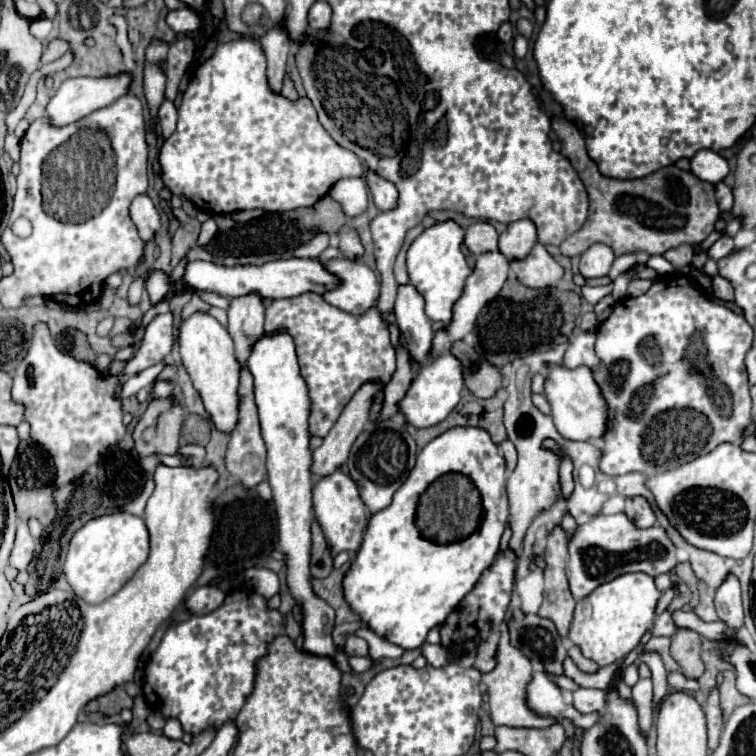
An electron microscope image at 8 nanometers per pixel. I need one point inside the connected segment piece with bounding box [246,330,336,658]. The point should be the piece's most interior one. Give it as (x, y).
(281, 395)

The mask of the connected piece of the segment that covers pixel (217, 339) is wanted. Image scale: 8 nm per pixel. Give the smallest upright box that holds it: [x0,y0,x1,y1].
[180,312,242,434]

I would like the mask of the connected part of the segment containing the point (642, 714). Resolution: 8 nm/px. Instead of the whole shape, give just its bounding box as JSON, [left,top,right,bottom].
[632,678,653,738]

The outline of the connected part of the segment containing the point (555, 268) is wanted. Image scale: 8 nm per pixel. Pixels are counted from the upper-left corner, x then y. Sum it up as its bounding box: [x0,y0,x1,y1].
[510,244,564,288]

